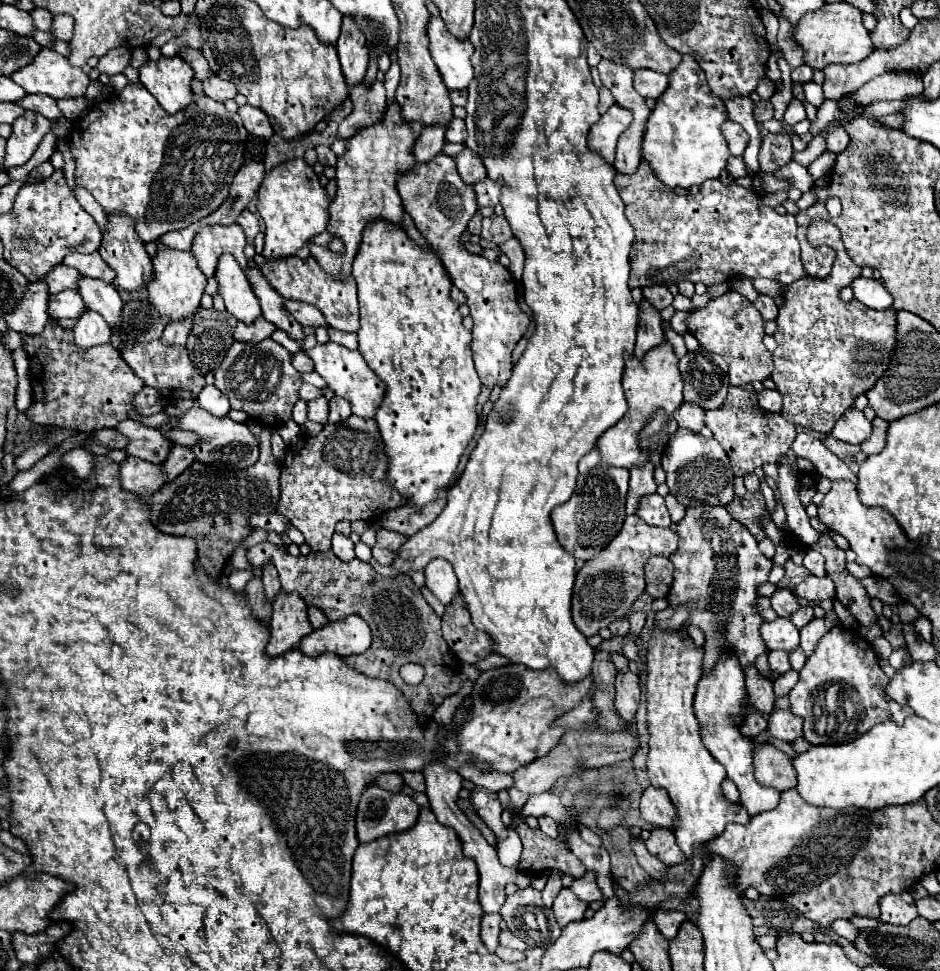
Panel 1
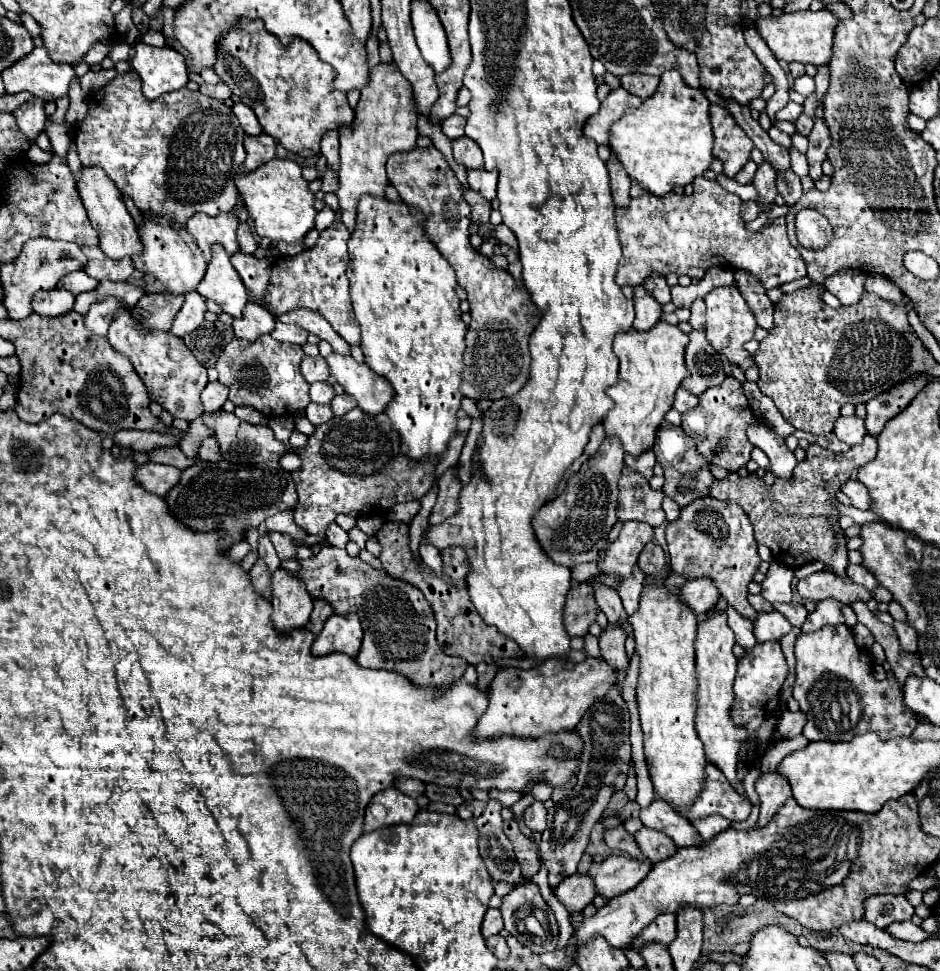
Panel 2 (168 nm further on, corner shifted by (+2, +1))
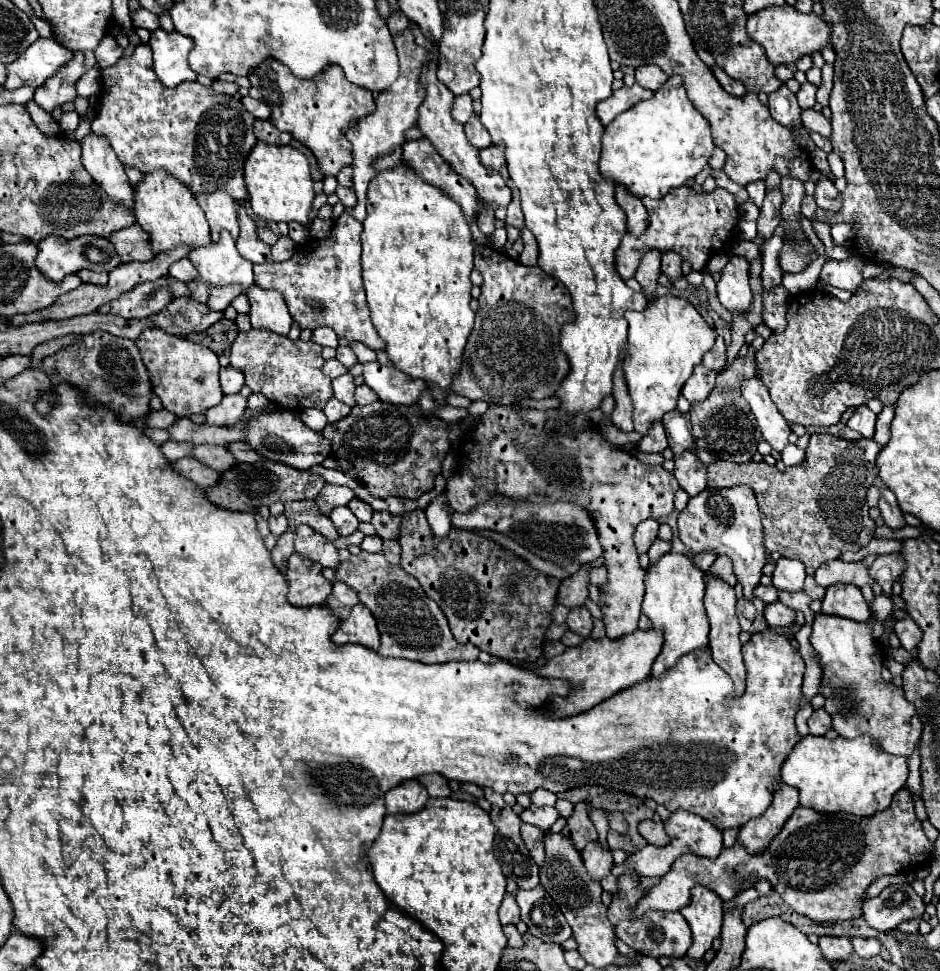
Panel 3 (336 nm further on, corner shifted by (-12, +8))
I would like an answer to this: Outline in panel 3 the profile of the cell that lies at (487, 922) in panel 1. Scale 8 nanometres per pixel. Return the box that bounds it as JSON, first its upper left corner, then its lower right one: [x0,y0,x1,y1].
[500,894,520,926]

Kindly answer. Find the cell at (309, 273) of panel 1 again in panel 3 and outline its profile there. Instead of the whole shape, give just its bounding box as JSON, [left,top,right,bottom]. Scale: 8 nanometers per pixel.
[254,212,384,350]

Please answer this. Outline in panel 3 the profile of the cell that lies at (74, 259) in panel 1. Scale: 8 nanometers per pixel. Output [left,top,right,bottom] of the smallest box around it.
[110,224,154,262]

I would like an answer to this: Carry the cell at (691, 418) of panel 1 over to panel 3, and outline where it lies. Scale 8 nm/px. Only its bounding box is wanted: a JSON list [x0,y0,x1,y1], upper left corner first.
[682,364,716,404]

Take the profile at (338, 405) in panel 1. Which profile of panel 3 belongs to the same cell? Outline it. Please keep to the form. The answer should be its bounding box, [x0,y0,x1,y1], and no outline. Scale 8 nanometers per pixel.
[354,384,378,404]

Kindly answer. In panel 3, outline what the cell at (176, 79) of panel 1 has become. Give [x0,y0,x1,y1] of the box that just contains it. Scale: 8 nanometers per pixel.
[148,28,196,86]

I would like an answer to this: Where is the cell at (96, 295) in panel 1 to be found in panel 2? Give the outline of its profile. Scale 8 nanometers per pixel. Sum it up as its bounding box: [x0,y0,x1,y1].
[108,309,208,421]

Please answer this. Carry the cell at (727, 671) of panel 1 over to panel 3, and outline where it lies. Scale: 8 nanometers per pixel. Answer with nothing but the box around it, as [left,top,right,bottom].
[704,578,746,696]

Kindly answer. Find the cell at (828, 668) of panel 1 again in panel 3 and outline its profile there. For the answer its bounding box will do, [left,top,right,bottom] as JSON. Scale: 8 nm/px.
[810,612,922,756]

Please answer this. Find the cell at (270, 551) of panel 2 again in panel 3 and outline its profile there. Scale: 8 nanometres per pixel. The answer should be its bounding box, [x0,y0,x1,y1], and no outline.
[268,514,288,538]

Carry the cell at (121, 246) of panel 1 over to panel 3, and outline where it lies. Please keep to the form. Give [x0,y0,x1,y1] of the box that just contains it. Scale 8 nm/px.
[82,132,132,208]

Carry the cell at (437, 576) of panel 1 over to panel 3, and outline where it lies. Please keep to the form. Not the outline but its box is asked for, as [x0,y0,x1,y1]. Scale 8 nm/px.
[426,496,450,536]

